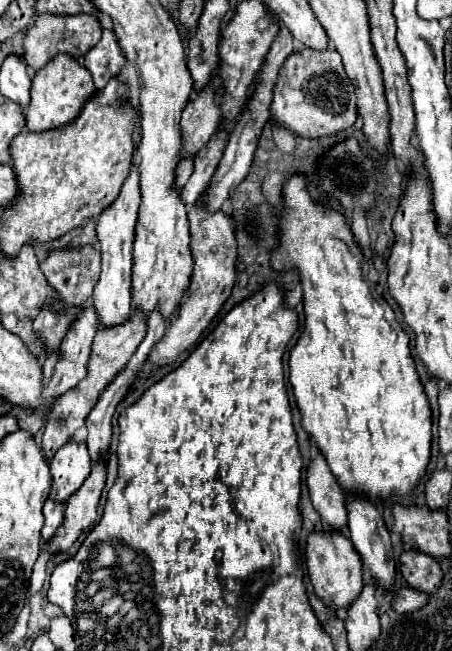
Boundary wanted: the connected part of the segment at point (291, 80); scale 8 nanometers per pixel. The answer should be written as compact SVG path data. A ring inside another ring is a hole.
M331 48L323 52L305 50L301 54L291 54L279 70L279 80L273 90L271 118L303 138L329 136L355 124L357 96L345 74L341 56Z

